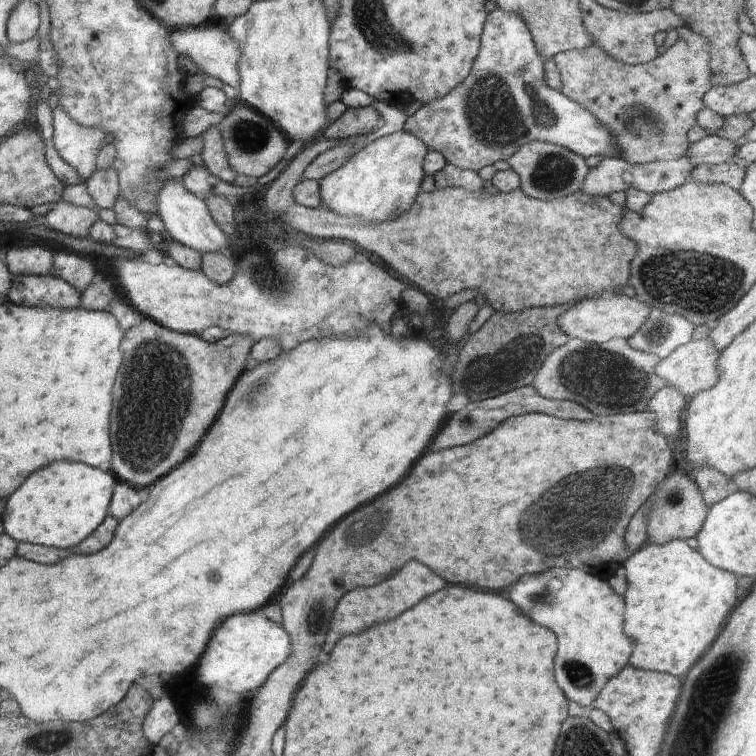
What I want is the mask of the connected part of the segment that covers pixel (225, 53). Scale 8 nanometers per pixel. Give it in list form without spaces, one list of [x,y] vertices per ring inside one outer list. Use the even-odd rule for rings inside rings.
[[[200,26],[170,31],[170,44],[174,52],[186,54],[188,58],[207,76],[214,76],[232,88],[238,88],[241,83],[240,60],[242,56],[241,44],[238,44],[230,30],[222,30],[216,26],[200,28]]]

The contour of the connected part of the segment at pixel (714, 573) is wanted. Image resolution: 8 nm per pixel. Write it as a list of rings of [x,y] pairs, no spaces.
[[[680,539],[663,545],[647,543],[634,551],[623,567],[628,580],[626,632],[638,644],[634,668],[688,676],[690,664],[712,648],[726,620],[742,602],[738,598],[738,576],[714,568],[699,551]]]

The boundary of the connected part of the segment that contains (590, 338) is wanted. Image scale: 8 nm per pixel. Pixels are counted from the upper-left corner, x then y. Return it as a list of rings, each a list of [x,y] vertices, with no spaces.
[[[626,295],[588,297],[566,311],[560,318],[560,325],[566,336],[592,344],[604,344],[614,338],[628,340],[646,322],[648,310],[650,308],[638,298],[629,298]]]

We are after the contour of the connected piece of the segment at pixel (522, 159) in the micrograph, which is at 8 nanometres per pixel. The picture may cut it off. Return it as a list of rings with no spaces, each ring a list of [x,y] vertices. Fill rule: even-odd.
[[[529,142],[516,155],[510,156],[507,162],[520,177],[521,190],[526,193],[526,196],[538,200],[552,201],[573,195],[584,186],[590,171],[585,157],[549,142]]]

